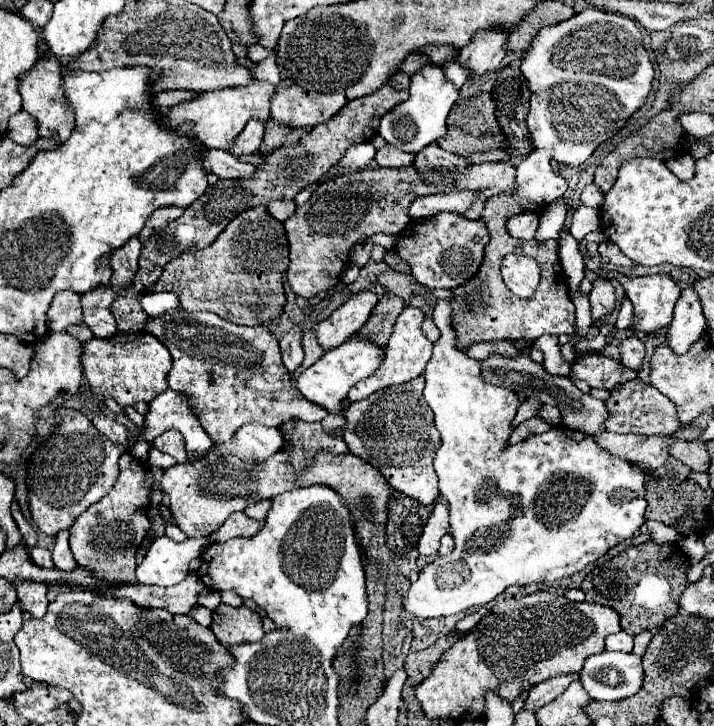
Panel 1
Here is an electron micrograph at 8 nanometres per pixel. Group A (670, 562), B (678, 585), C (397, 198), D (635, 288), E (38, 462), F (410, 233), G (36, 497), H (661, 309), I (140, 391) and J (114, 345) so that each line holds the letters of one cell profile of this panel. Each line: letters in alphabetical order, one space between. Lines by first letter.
A B
C
D H
E G
F
I J

